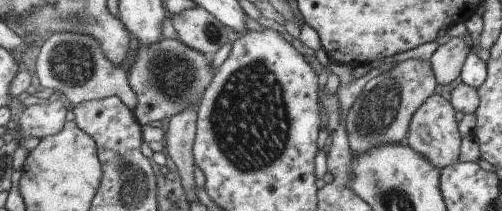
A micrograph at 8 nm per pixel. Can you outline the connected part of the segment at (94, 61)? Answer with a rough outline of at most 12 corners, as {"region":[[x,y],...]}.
{"region":[[90,35],[38,43],[40,87],[73,104],[116,95],[131,112],[124,69]]}

